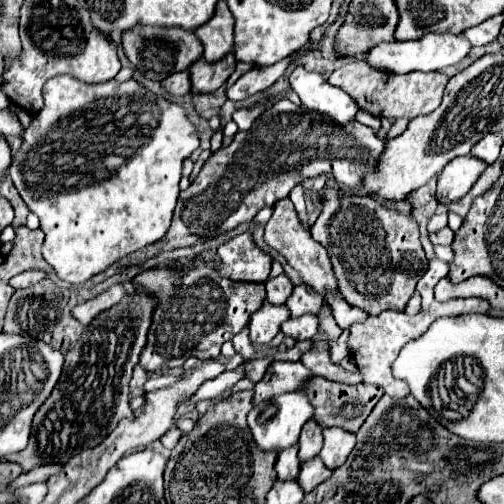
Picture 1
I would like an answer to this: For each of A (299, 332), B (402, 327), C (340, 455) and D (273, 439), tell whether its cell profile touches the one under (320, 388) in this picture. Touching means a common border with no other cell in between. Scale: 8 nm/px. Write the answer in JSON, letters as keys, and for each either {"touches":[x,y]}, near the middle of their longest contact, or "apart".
{"A":"apart","B":{"touches":[376,384]},"C":{"touches":[339,427]},"D":{"touches":[308,402]}}

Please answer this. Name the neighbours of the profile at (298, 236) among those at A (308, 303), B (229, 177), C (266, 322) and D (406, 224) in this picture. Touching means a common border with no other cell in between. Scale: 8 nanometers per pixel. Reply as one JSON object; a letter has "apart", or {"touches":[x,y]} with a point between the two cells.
{"A":{"touches":[313,288]},"B":{"touches":[279,200]},"C":"apart","D":{"touches":[329,259]}}

